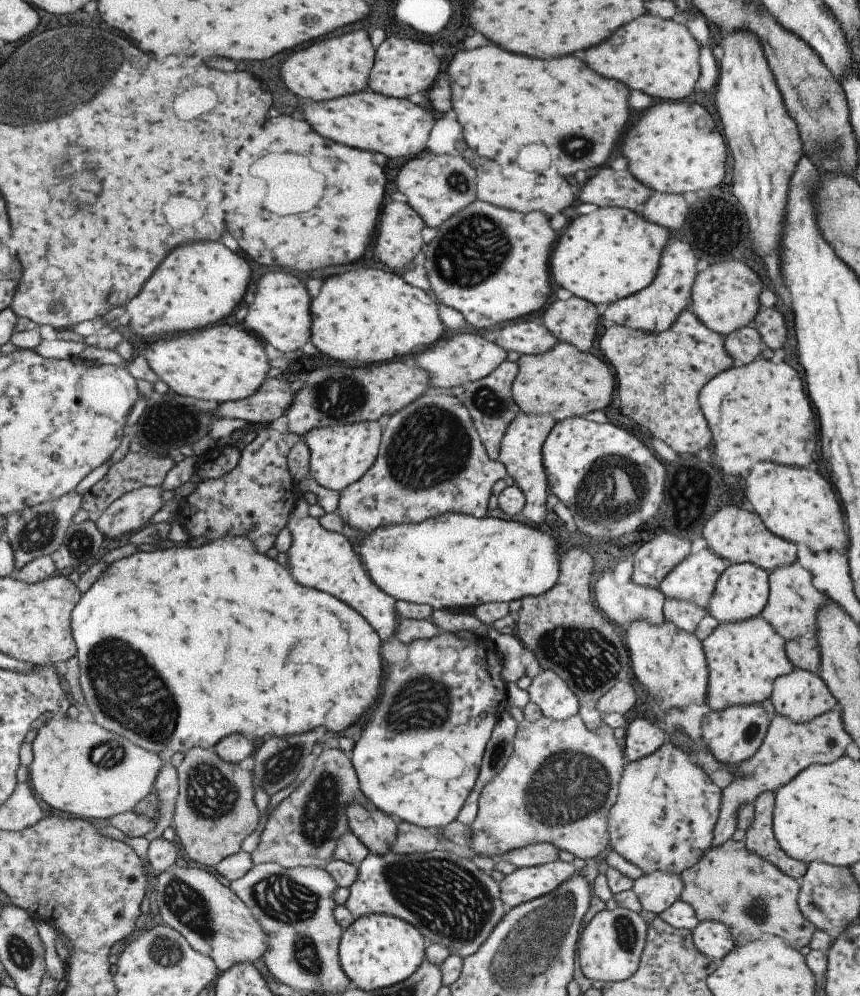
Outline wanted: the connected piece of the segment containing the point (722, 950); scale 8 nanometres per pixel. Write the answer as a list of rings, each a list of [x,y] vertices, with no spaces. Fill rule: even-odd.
[[[699,921],[690,932],[695,948],[709,960],[720,961],[734,946],[729,928],[716,921]]]

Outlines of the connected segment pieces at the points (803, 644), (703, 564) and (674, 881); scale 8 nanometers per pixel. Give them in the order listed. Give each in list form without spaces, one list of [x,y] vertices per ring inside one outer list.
[[[814,636],[797,637],[785,641],[784,652],[793,668],[818,672],[819,650]]]
[[[699,550],[673,566],[673,569],[661,578],[657,589],[665,598],[687,600],[706,610],[713,594],[713,586],[727,566],[730,566],[730,563],[716,556],[711,550]]]
[[[653,870],[649,874],[644,873],[637,880],[632,881],[632,892],[641,906],[641,910],[660,914],[678,900],[683,882],[679,878],[681,874],[669,874]]]

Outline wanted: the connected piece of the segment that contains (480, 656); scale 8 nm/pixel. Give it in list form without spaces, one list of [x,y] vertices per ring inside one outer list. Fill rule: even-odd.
[[[453,632],[440,633],[437,636],[433,636],[433,638],[429,638],[429,640],[411,640],[406,645],[406,648],[407,656],[405,660],[401,664],[395,663],[393,666],[389,666],[389,672],[385,674],[385,680],[383,680],[381,698],[379,698],[369,722],[363,726],[359,740],[353,744],[353,748],[348,755],[359,782],[359,790],[361,790],[361,794],[370,803],[371,807],[377,808],[385,816],[395,816],[402,822],[434,831],[456,820],[461,806],[463,806],[469,792],[474,788],[485,746],[506,701],[506,683],[501,680],[503,658],[497,652],[497,648],[491,645],[486,638],[476,636],[475,641],[471,641],[466,638],[460,638]]]

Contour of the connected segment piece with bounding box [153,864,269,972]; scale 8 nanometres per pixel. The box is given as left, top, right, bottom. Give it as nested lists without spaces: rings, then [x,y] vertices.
[[[182,864],[173,865],[157,874],[153,896],[156,896],[163,924],[177,930],[198,954],[209,956],[219,972],[237,962],[261,959],[269,950],[269,938],[263,926],[253,918],[245,904],[207,870],[195,866],[187,868]]]

